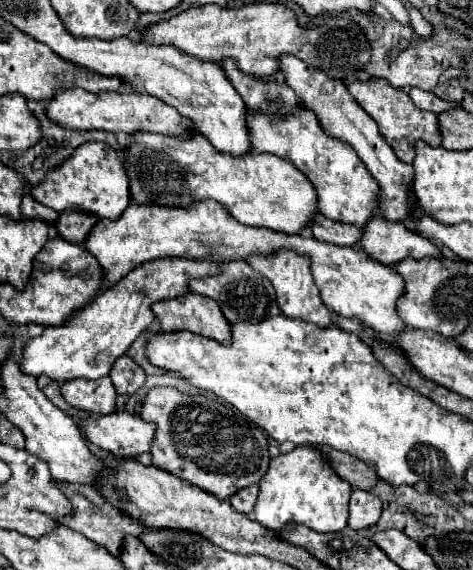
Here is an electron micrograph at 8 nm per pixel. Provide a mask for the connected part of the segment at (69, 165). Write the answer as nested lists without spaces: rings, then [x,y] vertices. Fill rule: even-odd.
[[[88,142],[82,144],[66,158],[60,166],[48,170],[44,180],[38,186],[30,188],[30,194],[44,206],[62,212],[66,208],[78,208],[82,212],[90,212],[98,218],[116,220],[130,204],[128,200],[128,178],[124,174],[124,166],[114,148],[106,142]]]

